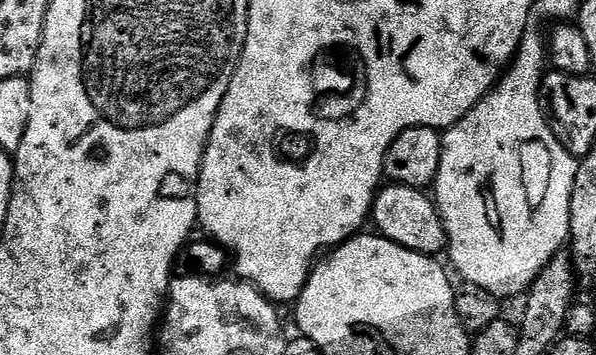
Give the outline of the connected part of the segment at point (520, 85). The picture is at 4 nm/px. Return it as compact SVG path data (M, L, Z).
M527 31L522 36L522 46L518 49L518 56L514 58L509 69L502 75L502 80L491 89L485 99L480 102L464 119L460 119L452 128L442 133L442 158L438 168L438 177L432 186L432 197L438 206L438 215L442 218L442 225L446 228L446 244L448 254L450 253L449 264L454 264L453 272L459 273L459 278L468 283L476 283L476 287L484 287L484 291L492 291L500 299L506 297L521 298L529 290L531 283L544 271L548 262L567 248L570 240L570 204L572 203L572 187L576 183L576 171L578 161L570 152L556 139L548 120L547 110L544 108L544 101L540 94L544 89L544 70L548 65L548 49L534 31Z

